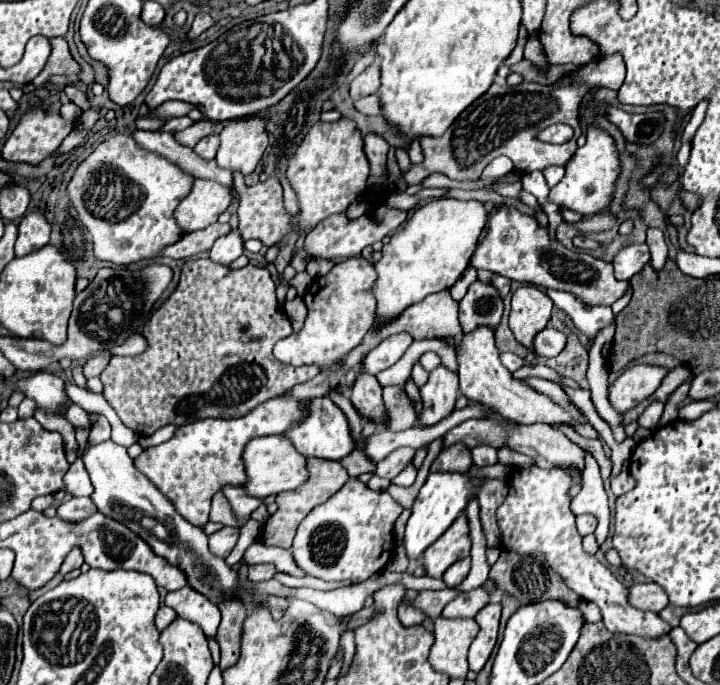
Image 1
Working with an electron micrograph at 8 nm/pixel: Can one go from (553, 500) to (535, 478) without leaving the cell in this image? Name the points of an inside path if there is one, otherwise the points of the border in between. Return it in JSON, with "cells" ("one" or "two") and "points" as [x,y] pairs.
{"cells":"one","points":[[543,489]]}

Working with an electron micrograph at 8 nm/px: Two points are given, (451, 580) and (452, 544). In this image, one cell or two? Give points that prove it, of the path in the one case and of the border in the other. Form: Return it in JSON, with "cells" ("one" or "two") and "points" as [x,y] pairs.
{"cells":"two","points":[[442,579],[443,574],[447,571],[447,568],[451,566],[451,564],[454,564],[455,562],[462,560],[463,558],[470,557]]}

